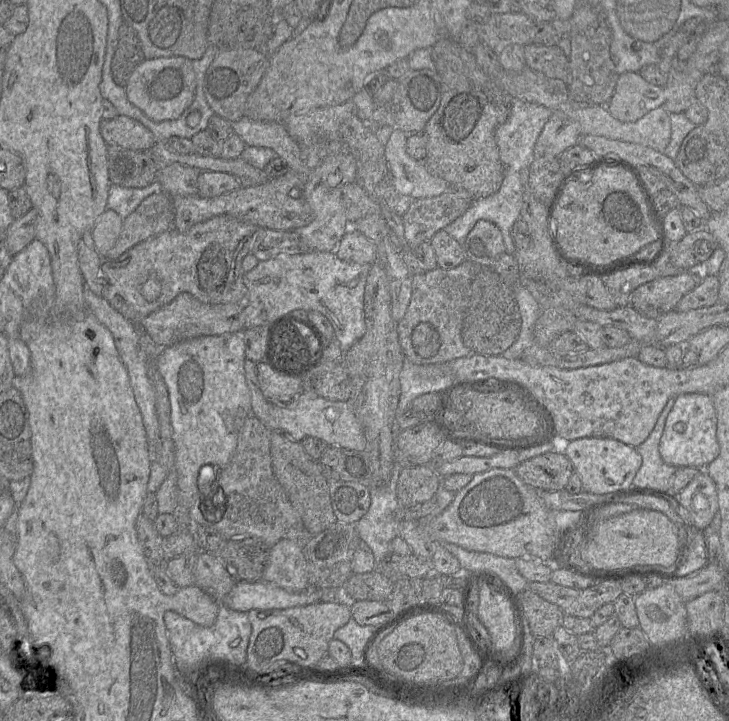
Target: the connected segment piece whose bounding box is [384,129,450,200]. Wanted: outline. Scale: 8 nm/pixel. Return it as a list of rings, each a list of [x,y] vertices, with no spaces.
[[[394,129],[385,145],[384,155],[397,191],[413,200],[432,198],[450,189],[442,178],[432,175],[424,161],[418,161],[406,151],[408,134]]]

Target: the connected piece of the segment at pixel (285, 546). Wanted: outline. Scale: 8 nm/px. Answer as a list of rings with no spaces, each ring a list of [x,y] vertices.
[[[281,539],[271,546],[263,581],[291,592],[308,589],[309,574],[304,547],[291,539]]]

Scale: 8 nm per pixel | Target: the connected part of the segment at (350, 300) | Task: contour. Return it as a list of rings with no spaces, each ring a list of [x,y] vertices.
[[[304,252],[293,255],[279,255],[259,262],[254,269],[243,275],[247,288],[247,299],[244,304],[262,307],[267,314],[267,324],[292,320],[289,314],[295,310],[307,313],[316,311],[322,314],[331,324],[335,339],[341,350],[348,351],[365,334],[364,291],[370,265],[350,263],[341,260],[334,252]]]

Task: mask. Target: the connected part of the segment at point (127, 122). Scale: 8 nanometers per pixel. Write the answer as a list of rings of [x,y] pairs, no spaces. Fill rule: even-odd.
[[[117,115],[113,119],[103,119],[100,132],[108,145],[118,145],[133,151],[146,151],[157,139],[142,123],[128,116]]]

